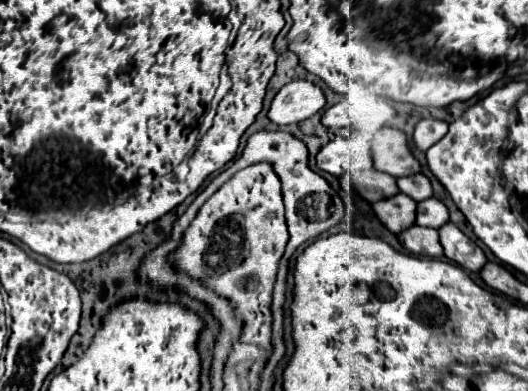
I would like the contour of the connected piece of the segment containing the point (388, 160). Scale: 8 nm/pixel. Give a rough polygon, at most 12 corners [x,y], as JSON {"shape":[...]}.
{"shape":[[384,127],[372,141],[378,171],[396,179],[420,173],[406,133]]}

